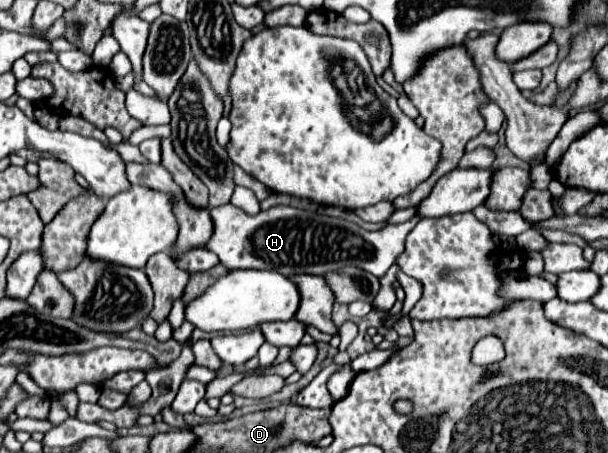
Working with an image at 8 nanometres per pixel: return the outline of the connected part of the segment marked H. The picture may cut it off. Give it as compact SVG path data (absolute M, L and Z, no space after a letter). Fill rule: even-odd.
M225 204L219 208L209 208L209 216L213 218L213 234L205 248L217 254L227 270L263 268L281 272L285 276L321 276L343 266L357 266L377 278L381 278L395 264L397 254L405 250L407 234L421 220L413 216L403 224L389 224L383 230L369 232L353 222L319 216L317 212L305 212L291 206L273 206L267 212L249 216L243 210L237 210L233 204Z

